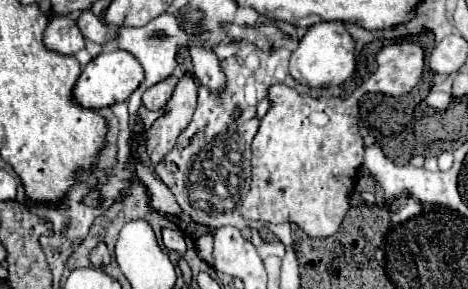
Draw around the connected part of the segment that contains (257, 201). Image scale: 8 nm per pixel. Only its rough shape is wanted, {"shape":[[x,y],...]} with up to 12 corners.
{"shape":[[275,84],[245,220],[333,236],[363,162],[359,100]]}

